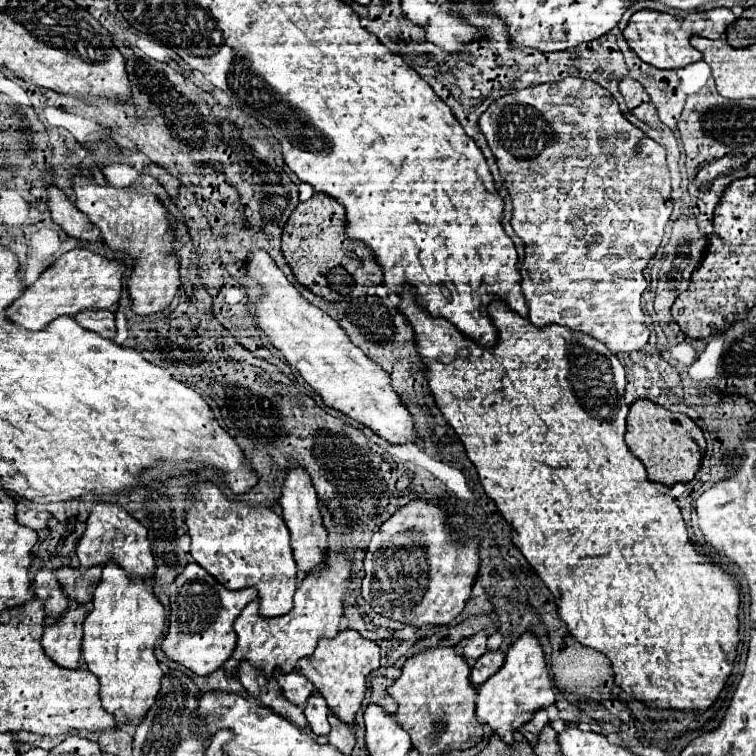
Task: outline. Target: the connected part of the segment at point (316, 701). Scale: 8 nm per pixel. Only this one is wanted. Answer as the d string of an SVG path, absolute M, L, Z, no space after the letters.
M312 693L306 707L304 707L304 715L308 719L308 727L312 729L314 735L328 735L330 731L330 723L328 723L328 705L324 701L322 695Z

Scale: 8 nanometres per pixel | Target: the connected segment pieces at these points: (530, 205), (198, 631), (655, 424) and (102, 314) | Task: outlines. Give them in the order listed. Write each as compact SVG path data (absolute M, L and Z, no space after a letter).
M566 77L558 83L542 83L536 87L528 87L516 93L510 93L506 97L496 99L480 117L480 129L496 157L500 175L504 179L504 185L512 197L514 211L512 211L512 227L516 235L526 245L526 259L522 263L522 291L530 309L530 323L536 327L544 325L564 325L574 331L592 335L594 339L602 341L614 355L628 353L644 347L650 339L650 331L646 327L644 311L640 297L646 291L648 283L642 275L648 261L656 255L656 249L660 247L664 227L672 213L672 201L670 201L670 173L666 165L666 153L664 147L660 147L656 141L646 137L640 129L636 129L618 109L616 99L598 83L578 79L578 77Z
M190 563L184 567L182 575L170 587L170 617L168 617L168 633L162 641L162 651L170 661L176 661L190 669L194 675L210 675L220 669L228 655L232 655L236 647L236 633L232 623L240 615L240 611L258 597L258 593L248 587L240 591L224 589L208 571L204 571L198 563Z
M640 399L630 405L626 445L644 463L648 479L668 487L692 481L696 471L700 469L700 461L706 451L704 435L690 417L682 413L672 413L648 399Z
M86 309L80 311L78 315L74 315L74 321L88 329L94 331L102 337L114 339L116 337L116 327L114 327L114 313L112 311L104 311L104 309Z

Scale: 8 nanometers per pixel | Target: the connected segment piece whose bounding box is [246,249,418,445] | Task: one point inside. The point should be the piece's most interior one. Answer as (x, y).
(348, 381)

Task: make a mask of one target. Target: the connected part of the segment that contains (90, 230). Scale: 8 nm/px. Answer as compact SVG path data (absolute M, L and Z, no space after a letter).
M50 187L48 193L50 193L48 209L52 213L52 219L54 219L54 223L58 223L64 229L64 233L68 237L74 237L80 241L90 241L90 243L100 241L100 229L96 229L88 221L88 217L66 199L66 195L58 187Z

